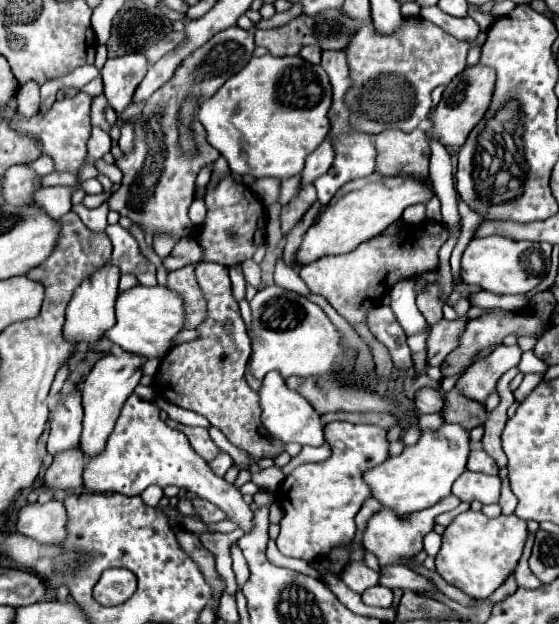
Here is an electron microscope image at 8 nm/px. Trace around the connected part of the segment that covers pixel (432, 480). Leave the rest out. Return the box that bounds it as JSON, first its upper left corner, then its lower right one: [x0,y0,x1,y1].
[363,423,469,517]

